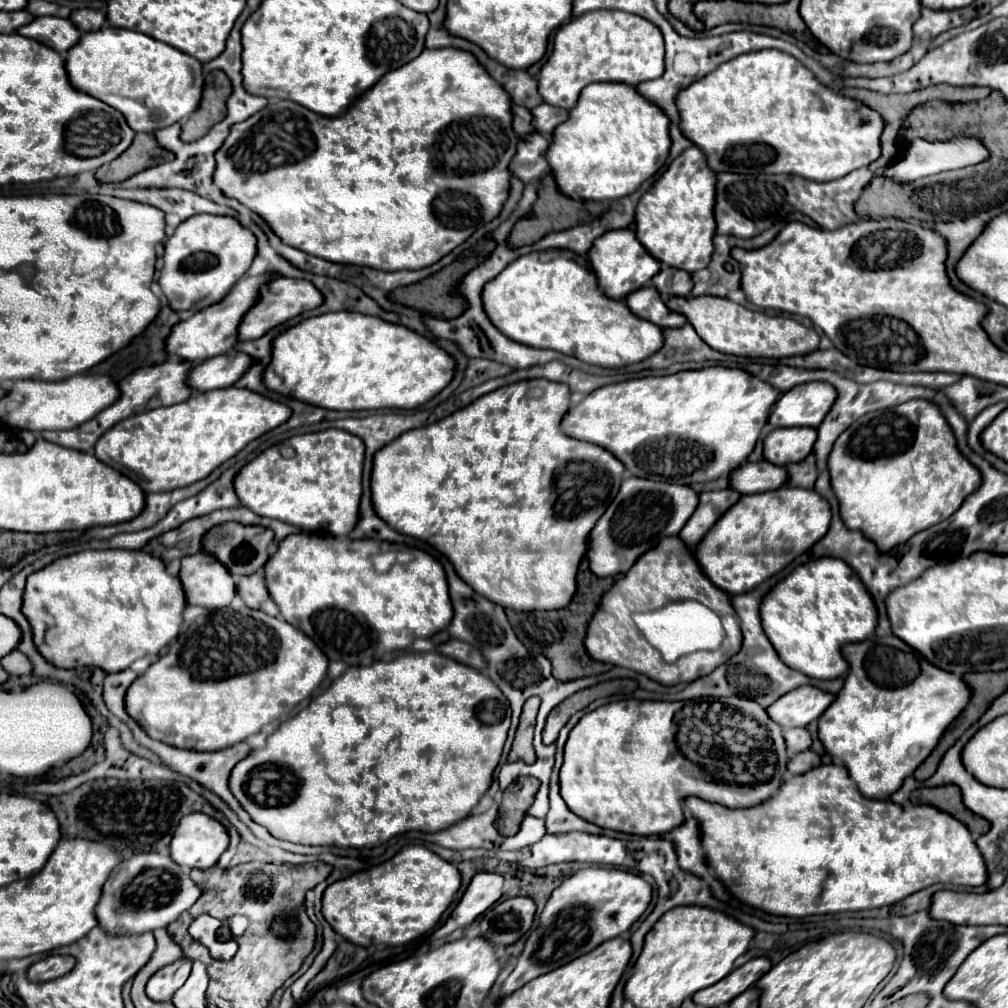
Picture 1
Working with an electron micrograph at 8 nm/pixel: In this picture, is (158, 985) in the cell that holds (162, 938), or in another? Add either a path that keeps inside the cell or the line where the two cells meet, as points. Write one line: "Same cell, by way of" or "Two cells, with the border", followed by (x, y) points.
Two cells, with the border (151, 976), (153, 976), (153, 974), (155, 974), (155, 972), (158, 972), (161, 968), (168, 966), (169, 964), (186, 959)

